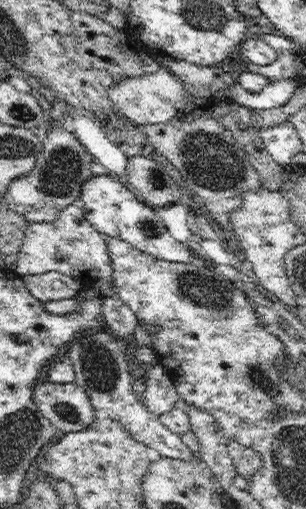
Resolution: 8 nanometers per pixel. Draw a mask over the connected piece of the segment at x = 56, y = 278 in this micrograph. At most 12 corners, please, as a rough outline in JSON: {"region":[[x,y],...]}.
{"region":[[59,271],[23,277],[31,296],[48,302],[77,298],[81,281]]}

